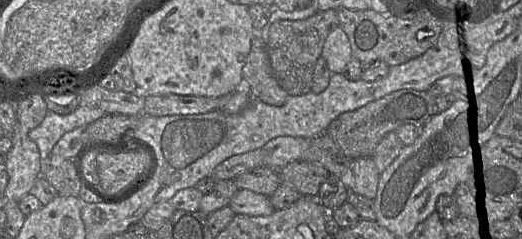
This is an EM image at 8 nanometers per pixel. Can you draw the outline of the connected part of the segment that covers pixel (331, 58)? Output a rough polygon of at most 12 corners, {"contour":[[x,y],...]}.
{"contour":[[340,26],[327,36],[321,56],[332,74],[352,58]]}

